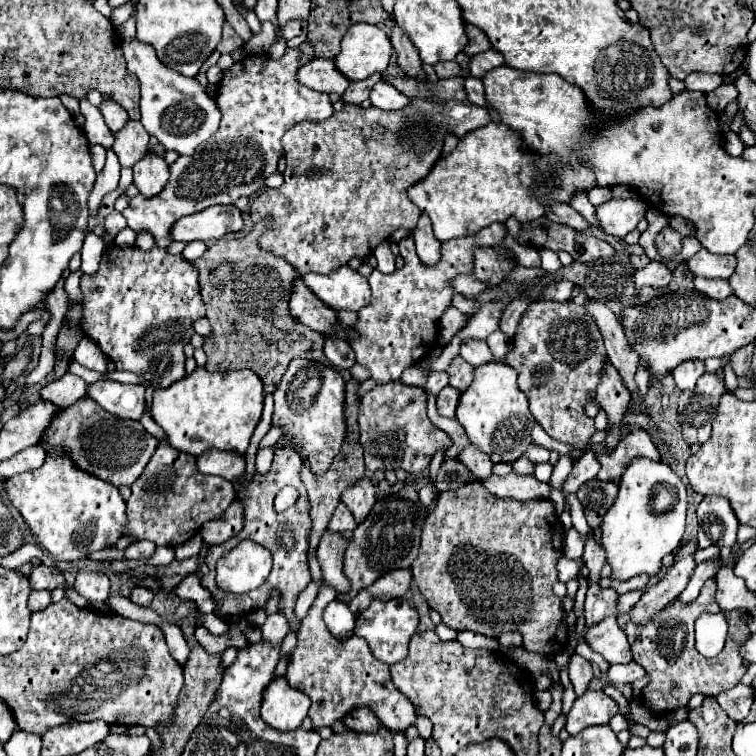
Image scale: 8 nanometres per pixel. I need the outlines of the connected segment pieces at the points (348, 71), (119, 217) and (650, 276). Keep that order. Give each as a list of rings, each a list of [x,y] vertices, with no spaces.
[[[353,24],[353,26],[349,26],[345,38],[341,40],[341,50],[335,56],[335,66],[347,80],[357,82],[357,80],[365,80],[367,76],[371,76],[375,72],[383,72],[389,64],[391,54],[393,54],[393,46],[389,42],[389,36],[379,26]]]
[[[113,210],[113,212],[105,218],[103,226],[105,226],[105,230],[107,230],[111,236],[115,236],[119,230],[123,230],[123,228],[127,226],[127,222],[125,222],[125,216],[123,216],[121,212]]]
[[[649,260],[649,264],[645,268],[635,270],[635,284],[641,286],[667,286],[671,282],[671,272],[665,264],[657,262],[657,260]]]

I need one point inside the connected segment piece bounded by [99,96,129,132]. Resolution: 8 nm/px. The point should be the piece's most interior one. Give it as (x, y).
(114, 117)

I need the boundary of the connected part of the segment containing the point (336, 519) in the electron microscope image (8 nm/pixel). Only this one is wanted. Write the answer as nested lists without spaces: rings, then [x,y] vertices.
[[[341,502],[329,522],[329,530],[331,532],[345,532],[345,530],[353,530],[357,526],[357,522],[353,520],[353,516],[349,514],[349,508]]]

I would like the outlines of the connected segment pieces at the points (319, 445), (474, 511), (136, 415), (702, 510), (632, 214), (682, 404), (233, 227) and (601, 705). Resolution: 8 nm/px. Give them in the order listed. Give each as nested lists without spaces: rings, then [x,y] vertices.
[[[297,358],[289,364],[283,380],[277,384],[275,392],[275,412],[273,426],[283,426],[285,434],[297,444],[297,452],[305,452],[315,474],[323,474],[345,438],[345,382],[341,374],[329,366]]]
[[[471,482],[457,492],[439,494],[437,506],[423,526],[419,556],[411,566],[413,580],[429,608],[439,612],[449,628],[473,630],[491,638],[519,630],[525,650],[555,656],[567,642],[563,606],[553,592],[553,586],[559,582],[557,560],[563,556],[563,536],[565,530],[557,522],[551,500],[517,502],[513,498],[497,498],[481,482]]]
[[[99,380],[87,386],[87,396],[93,398],[103,410],[119,416],[139,420],[145,408],[145,388],[121,384],[113,380]]]
[[[705,496],[697,508],[697,518],[699,518],[699,548],[707,548],[711,544],[719,548],[737,544],[739,520],[731,510],[729,500],[721,496]]]
[[[633,194],[627,200],[609,200],[597,208],[597,218],[607,234],[623,238],[643,218],[643,198]]]
[[[705,374],[695,390],[685,390],[679,396],[679,424],[687,444],[703,444],[711,434],[711,420],[725,386],[719,376]]]
[[[211,206],[193,216],[177,220],[171,228],[173,240],[193,242],[193,240],[219,240],[227,234],[235,234],[243,228],[243,212],[237,206]]]
[[[587,690],[573,702],[565,728],[573,736],[587,726],[607,724],[617,712],[619,712],[617,702],[603,690]]]

